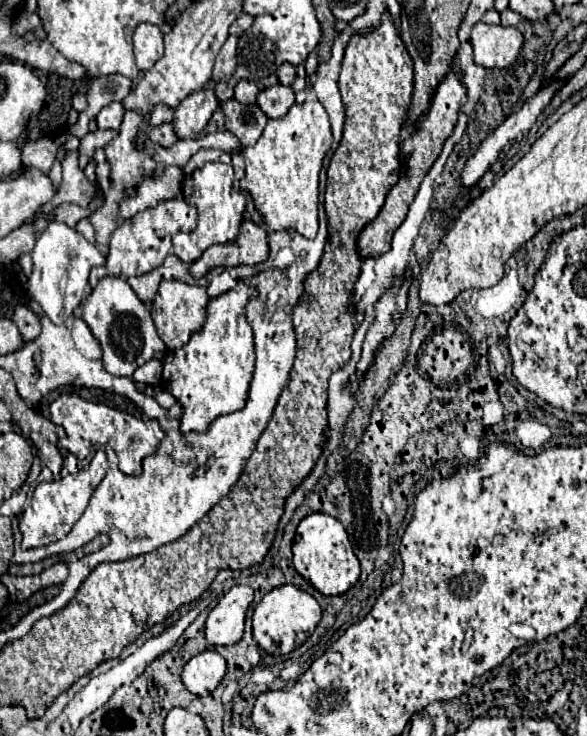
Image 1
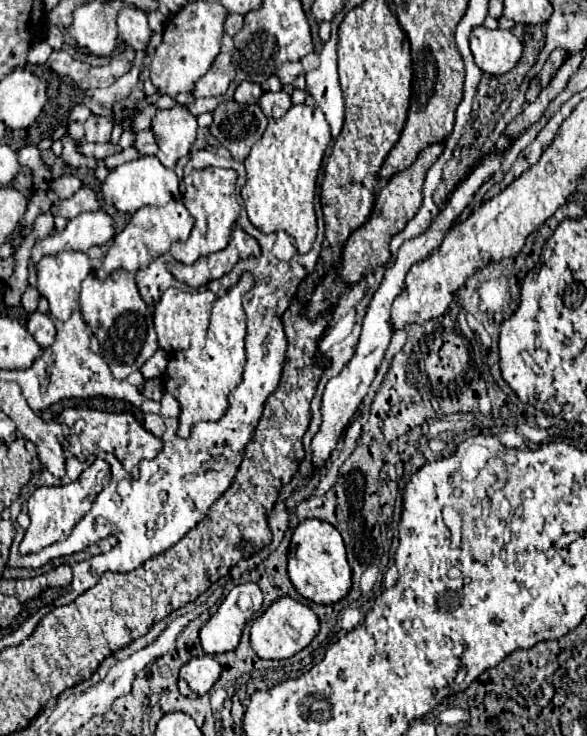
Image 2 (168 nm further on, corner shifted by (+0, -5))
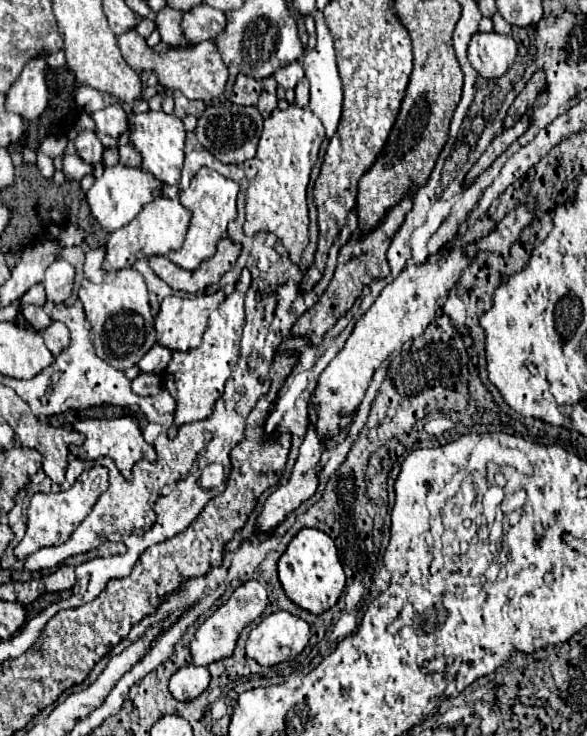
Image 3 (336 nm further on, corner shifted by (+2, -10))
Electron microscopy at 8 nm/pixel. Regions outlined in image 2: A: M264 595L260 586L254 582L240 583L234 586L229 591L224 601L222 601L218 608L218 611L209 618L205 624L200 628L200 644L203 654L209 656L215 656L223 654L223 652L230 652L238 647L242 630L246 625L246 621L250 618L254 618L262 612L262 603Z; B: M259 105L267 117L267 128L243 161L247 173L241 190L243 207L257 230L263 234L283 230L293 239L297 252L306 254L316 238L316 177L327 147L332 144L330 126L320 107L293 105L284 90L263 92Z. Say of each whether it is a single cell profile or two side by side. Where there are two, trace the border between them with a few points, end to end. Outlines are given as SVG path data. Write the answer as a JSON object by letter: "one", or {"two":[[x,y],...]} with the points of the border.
{"A":"one","B":{"two":[[293,105],[281,116],[267,119]]}}

